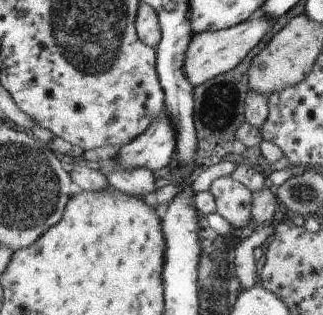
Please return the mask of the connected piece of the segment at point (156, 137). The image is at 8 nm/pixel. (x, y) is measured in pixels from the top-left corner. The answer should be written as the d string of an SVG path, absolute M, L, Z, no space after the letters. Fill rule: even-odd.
M167 115L153 121L151 127L121 146L114 163L121 169L147 168L164 176L166 169L175 161L176 131Z

